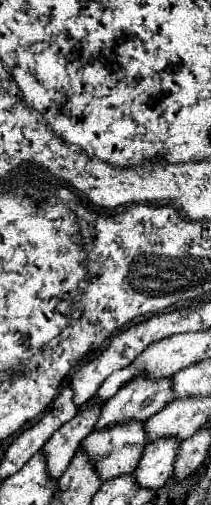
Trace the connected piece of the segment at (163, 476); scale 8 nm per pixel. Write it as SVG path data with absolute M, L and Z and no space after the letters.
M160 438L160 442L150 442L142 454L138 468L134 470L138 484L144 488L164 486L172 476L176 450L180 450L178 446L180 442L176 442L176 438Z

